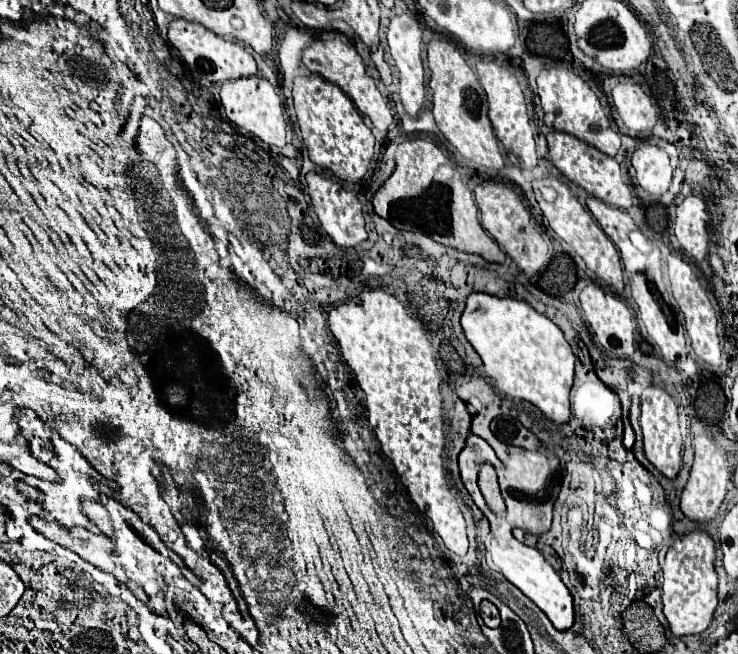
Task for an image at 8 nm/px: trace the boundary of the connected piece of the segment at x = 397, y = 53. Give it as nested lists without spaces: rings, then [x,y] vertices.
[[[396,15],[390,21],[388,27],[388,47],[390,55],[394,59],[394,65],[398,69],[400,79],[400,101],[404,105],[404,111],[410,117],[416,117],[424,105],[424,67],[420,57],[420,45],[422,45],[422,29],[410,15]]]

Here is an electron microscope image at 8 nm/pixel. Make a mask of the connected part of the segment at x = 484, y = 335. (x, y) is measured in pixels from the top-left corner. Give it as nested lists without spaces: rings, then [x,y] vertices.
[[[472,293],[466,299],[460,323],[466,339],[482,357],[486,375],[500,393],[536,405],[554,423],[568,423],[568,393],[574,381],[576,359],[556,323],[524,301],[488,293]]]

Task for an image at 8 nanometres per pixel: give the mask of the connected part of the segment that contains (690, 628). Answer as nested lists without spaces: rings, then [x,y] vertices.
[[[692,531],[680,539],[674,541],[674,545],[666,553],[666,561],[662,565],[662,605],[664,605],[664,617],[668,619],[670,631],[676,637],[702,633],[712,617],[714,609],[718,605],[716,585],[718,577],[714,571],[714,557],[716,547],[708,533],[704,531]]]

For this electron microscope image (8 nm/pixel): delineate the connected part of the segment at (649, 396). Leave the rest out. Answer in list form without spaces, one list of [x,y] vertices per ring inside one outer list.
[[[656,385],[644,389],[640,397],[640,427],[644,433],[644,453],[648,461],[668,479],[674,479],[682,467],[682,433],[678,427],[678,407],[674,399]]]

